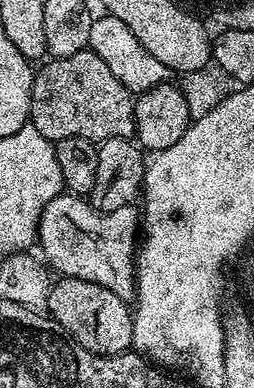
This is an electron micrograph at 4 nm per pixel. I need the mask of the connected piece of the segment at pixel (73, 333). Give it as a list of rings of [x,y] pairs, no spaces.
[[[56,277],[51,283],[49,300],[47,301],[47,314],[55,319],[55,325],[66,337],[76,342],[94,354],[126,354],[132,349],[133,340],[133,310],[128,303],[121,300],[121,296],[113,296],[109,288],[101,288],[101,284],[93,284],[89,280],[76,278]]]

